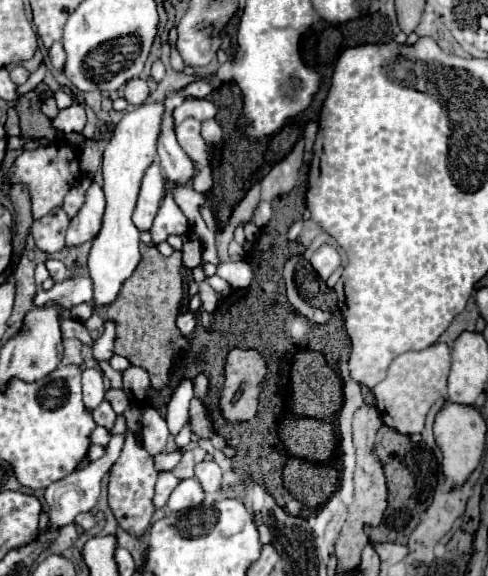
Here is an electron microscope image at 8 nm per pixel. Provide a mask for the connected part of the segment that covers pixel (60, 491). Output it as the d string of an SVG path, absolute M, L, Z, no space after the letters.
M123 434L113 436L111 442L109 442L107 448L105 448L105 454L103 454L99 460L91 462L91 464L89 464L87 468L83 468L83 470L77 470L77 472L73 472L73 474L69 474L67 478L61 478L59 482L53 482L53 484L45 490L45 502L47 502L47 506L49 506L49 520L51 520L49 526L59 526L59 528L61 528L61 526L67 526L67 524L71 524L71 522L75 520L75 516L77 516L79 512L89 512L89 510L95 506L95 502L97 502L97 498L99 498L99 490L101 490L101 478L103 478L103 474L109 472L111 464L119 458L121 446L123 446Z

